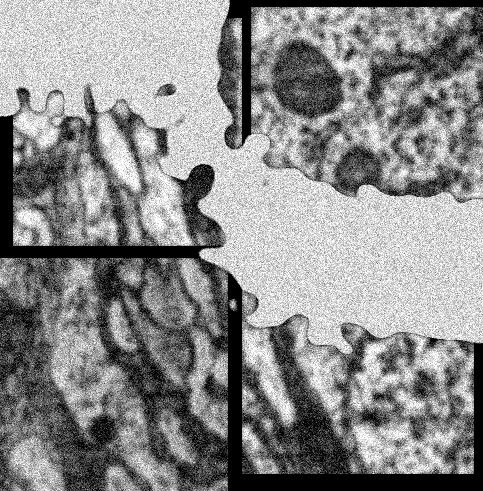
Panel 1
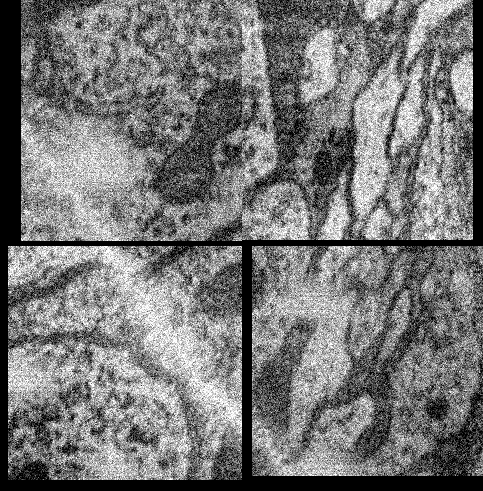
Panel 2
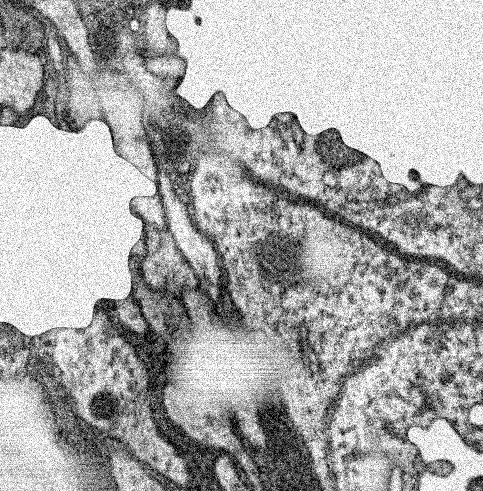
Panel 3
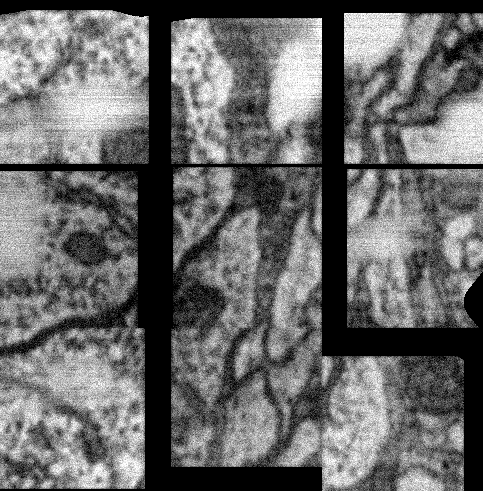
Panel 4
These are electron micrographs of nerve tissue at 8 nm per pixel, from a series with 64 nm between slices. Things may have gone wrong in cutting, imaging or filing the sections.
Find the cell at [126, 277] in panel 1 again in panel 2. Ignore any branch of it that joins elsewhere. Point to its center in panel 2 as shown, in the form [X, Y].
[376, 234]

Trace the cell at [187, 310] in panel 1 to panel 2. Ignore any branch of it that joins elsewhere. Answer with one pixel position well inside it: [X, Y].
[369, 267]

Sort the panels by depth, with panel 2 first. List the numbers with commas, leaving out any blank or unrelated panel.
2, 3, 1, 4

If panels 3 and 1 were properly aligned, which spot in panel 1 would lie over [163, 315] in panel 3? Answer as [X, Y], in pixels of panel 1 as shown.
[161, 338]

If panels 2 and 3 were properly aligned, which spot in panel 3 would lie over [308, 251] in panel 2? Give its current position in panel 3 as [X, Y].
[219, 236]

